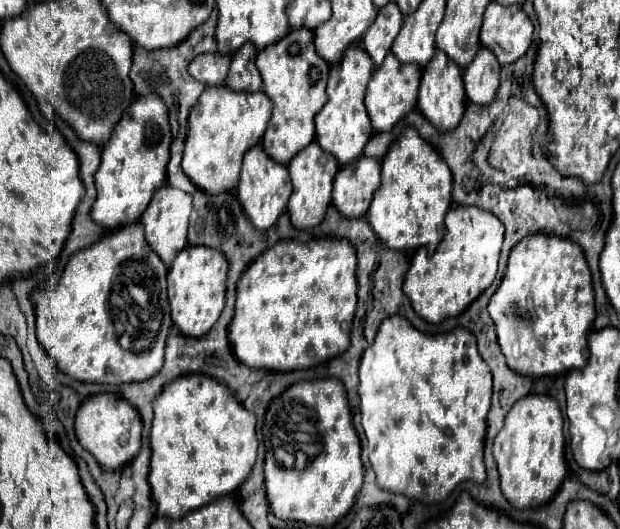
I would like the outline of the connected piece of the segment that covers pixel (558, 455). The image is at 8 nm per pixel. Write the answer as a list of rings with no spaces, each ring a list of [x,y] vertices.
[[[527,395],[517,401],[505,417],[505,425],[493,445],[493,455],[501,475],[501,491],[515,509],[539,507],[547,503],[561,487],[567,475],[563,415],[549,395]]]

